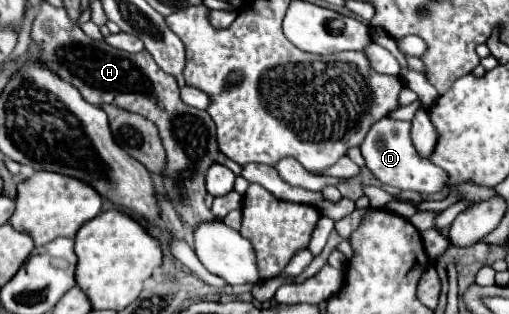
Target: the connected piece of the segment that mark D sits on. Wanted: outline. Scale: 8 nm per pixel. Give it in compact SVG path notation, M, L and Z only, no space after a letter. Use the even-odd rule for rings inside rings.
M382 117L366 133L360 151L366 161L366 167L384 185L416 193L438 193L442 187L446 187L446 171L432 165L430 159L422 159L420 155L416 155L410 139L410 121L396 121L390 117Z

